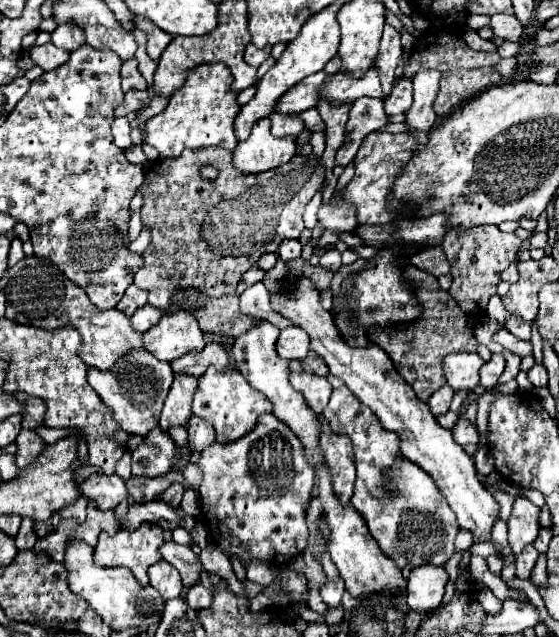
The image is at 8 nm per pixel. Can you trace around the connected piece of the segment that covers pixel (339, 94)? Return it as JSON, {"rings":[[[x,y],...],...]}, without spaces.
{"rings":[[[370,67],[362,77],[352,75],[332,75],[326,79],[326,85],[322,87],[320,97],[328,101],[342,101],[352,103],[358,97],[376,97],[382,99],[382,83],[380,83],[380,71],[378,67]]]}

